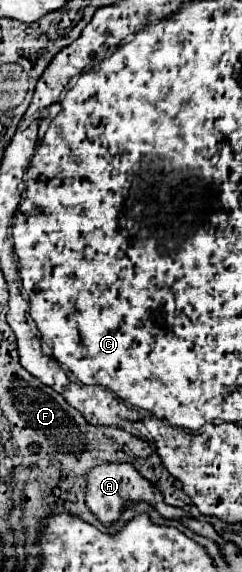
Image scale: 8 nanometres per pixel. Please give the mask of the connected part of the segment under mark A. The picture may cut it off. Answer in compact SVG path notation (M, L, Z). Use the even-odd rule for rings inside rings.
M101 463L101 465L97 465L97 467L87 471L85 483L87 483L87 487L85 487L85 503L103 525L111 525L113 521L117 521L117 517L119 517L119 513L123 509L123 503L129 501L129 499L133 499L133 501L141 501L143 499L143 501L155 505L161 511L163 517L179 519L185 527L189 527L193 521L197 521L187 511L183 511L181 507L165 505L159 489L155 485L149 487L149 481L145 477L141 477L131 463Z

